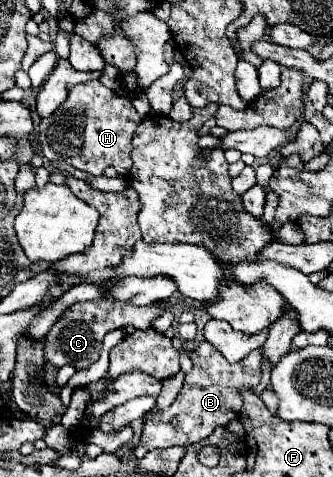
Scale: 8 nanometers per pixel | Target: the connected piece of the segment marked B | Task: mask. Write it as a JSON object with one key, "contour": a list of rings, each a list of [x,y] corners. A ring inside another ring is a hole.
{"contour":[[[202,342],[192,354],[192,370],[186,374],[186,382],[178,394],[178,398],[174,400],[174,404],[148,418],[144,422],[144,432],[142,432],[142,440],[138,444],[138,458],[142,458],[148,450],[154,448],[170,448],[170,446],[184,446],[184,444],[196,444],[202,442],[204,438],[208,438],[208,434],[214,432],[216,426],[226,426],[230,420],[234,420],[242,408],[242,396],[240,396],[240,388],[254,388],[260,382],[262,376],[262,352],[250,352],[244,360],[230,364],[210,342]],[[178,416],[180,424],[178,428],[170,426],[170,420]]]}

